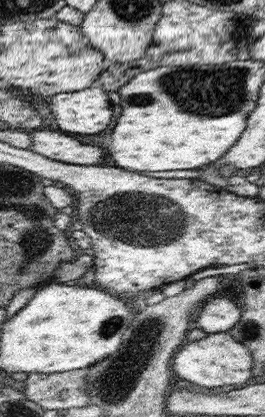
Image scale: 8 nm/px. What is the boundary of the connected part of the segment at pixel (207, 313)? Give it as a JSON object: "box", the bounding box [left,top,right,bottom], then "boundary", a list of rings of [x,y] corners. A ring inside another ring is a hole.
{"box":[197,296,241,333],"boundary":[[[213,296],[202,304],[201,312],[197,318],[199,328],[208,333],[227,332],[233,328],[240,319],[241,309],[229,298]]]}

